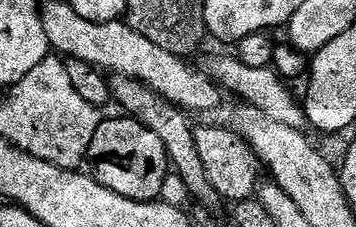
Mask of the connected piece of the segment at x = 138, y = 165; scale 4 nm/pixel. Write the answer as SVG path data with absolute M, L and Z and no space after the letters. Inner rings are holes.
M130 117L122 118L104 118L97 133L93 133L89 159L95 162L95 179L105 185L105 189L113 189L113 193L121 193L126 199L142 203L158 200L169 174L167 149L153 129Z

